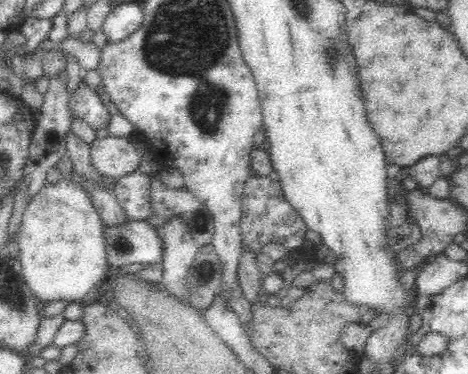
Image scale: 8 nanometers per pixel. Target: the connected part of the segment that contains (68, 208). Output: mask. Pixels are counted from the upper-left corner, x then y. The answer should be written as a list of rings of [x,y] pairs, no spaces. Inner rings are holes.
[[[67,176],[57,183],[45,182],[23,212],[17,239],[20,249],[17,258],[22,265],[25,282],[33,294],[44,304],[61,300],[80,303],[90,292],[99,291],[105,285],[105,271],[108,267],[106,227],[104,219],[94,207],[92,193],[84,185]]]

